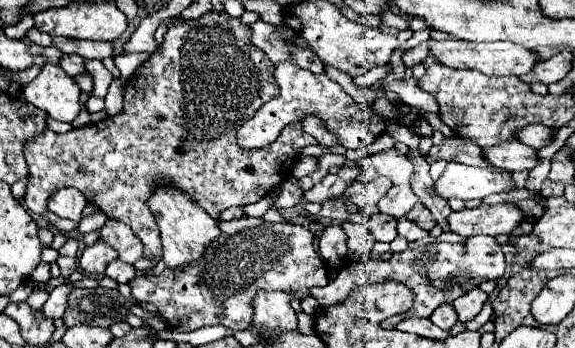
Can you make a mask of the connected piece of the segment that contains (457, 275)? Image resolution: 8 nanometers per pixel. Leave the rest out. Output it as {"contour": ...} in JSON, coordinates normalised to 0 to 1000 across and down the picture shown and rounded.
{"contour":[[[830,675],[823,687],[812,687],[812,704],[746,698],[725,716],[704,716],[701,727],[687,727],[677,750],[600,756],[593,761],[586,802],[572,807],[572,819],[565,825],[548,825],[541,848],[551,859],[555,882],[572,882],[600,865],[614,825],[628,825],[643,810],[694,807],[718,836],[722,868],[708,897],[673,914],[663,928],[670,945],[687,945],[690,922],[710,911],[746,911],[750,894],[757,894],[757,882],[763,882],[767,871],[788,871],[795,853],[833,825],[840,807],[875,796],[875,779],[878,779],[878,739],[864,693],[847,675]]]}

